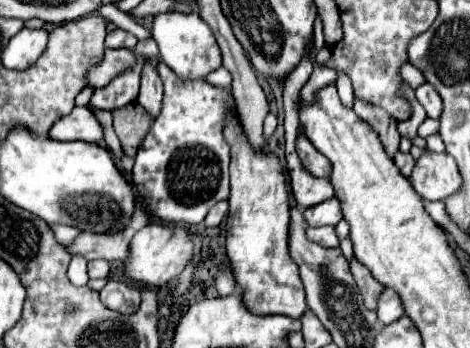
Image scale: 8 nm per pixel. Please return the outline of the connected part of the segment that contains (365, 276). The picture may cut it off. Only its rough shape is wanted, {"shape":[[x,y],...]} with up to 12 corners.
{"shape":[[356,258],[350,272],[360,288],[364,306],[376,310],[384,286]]}

